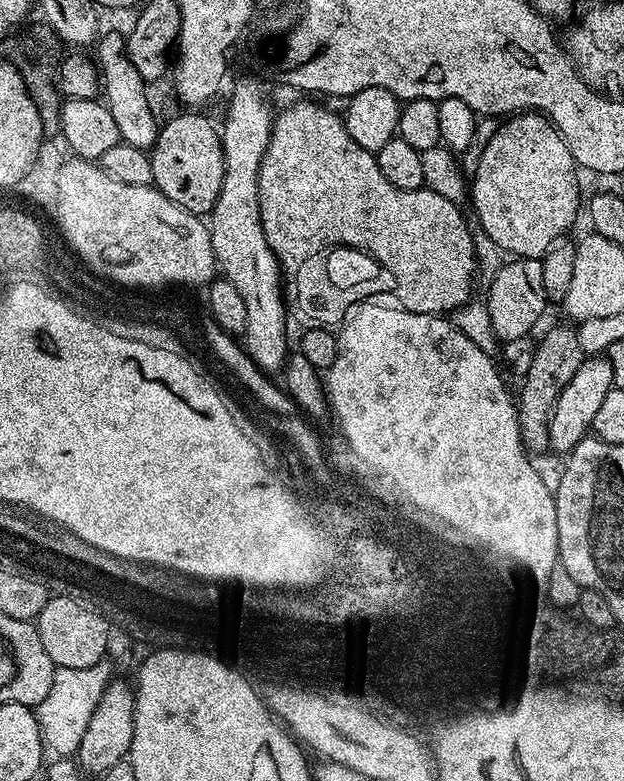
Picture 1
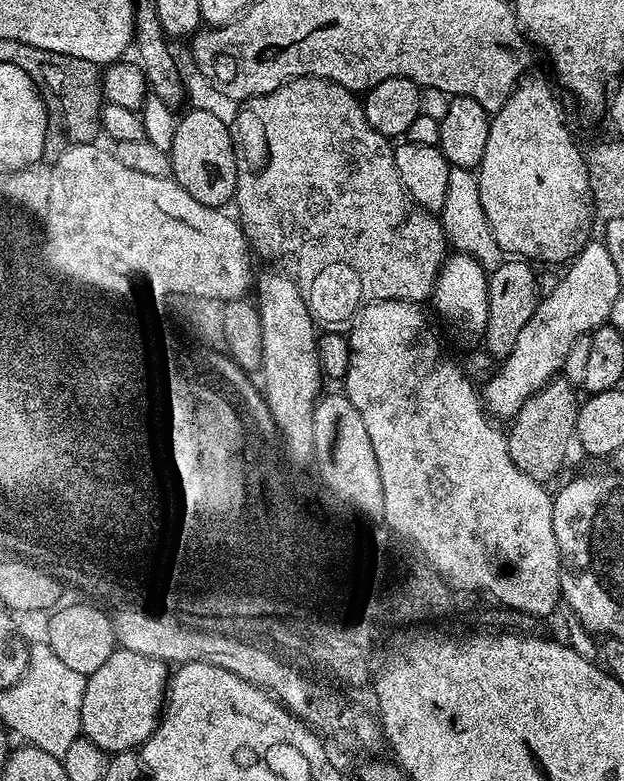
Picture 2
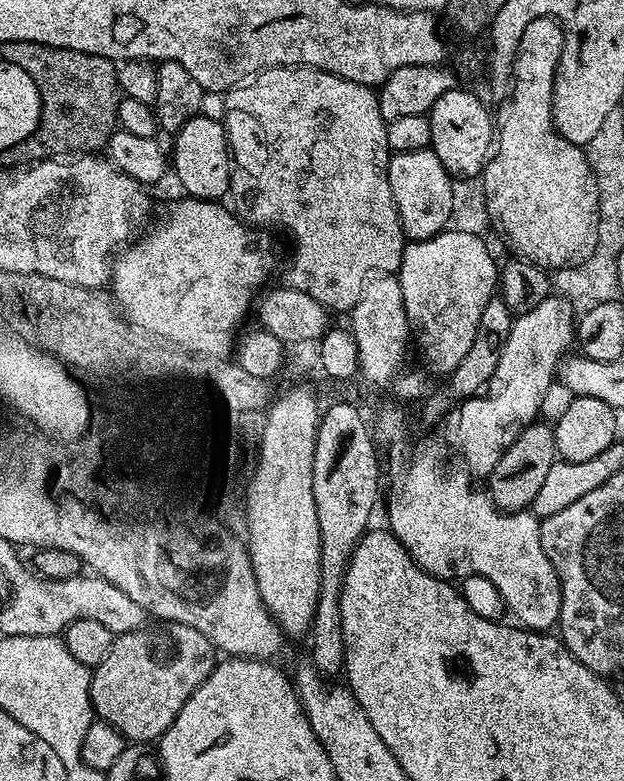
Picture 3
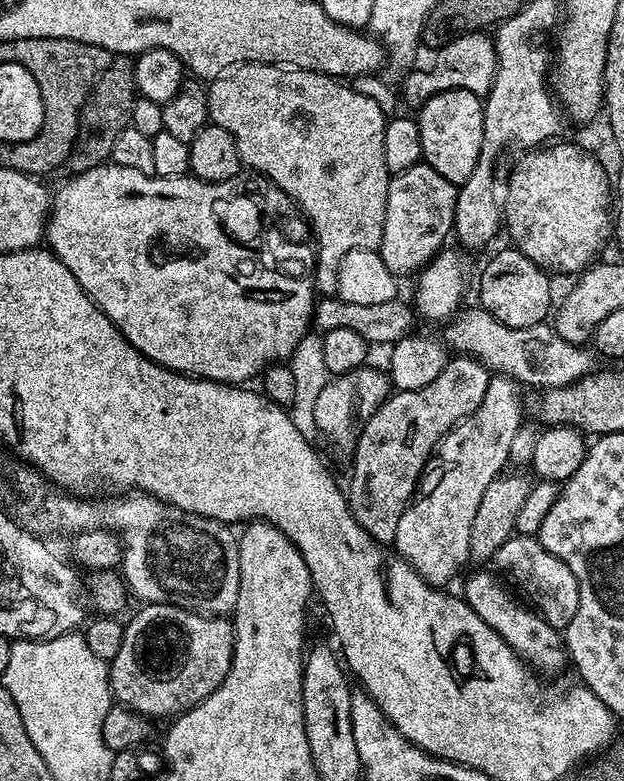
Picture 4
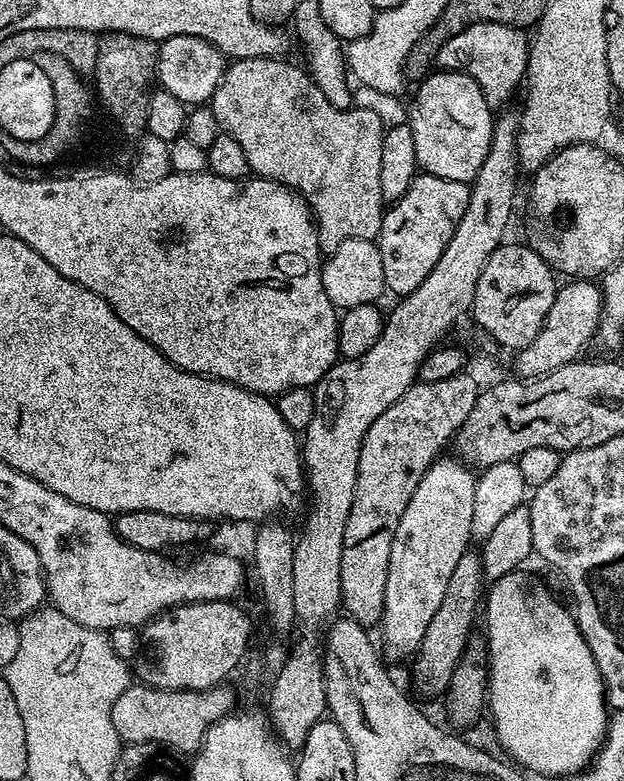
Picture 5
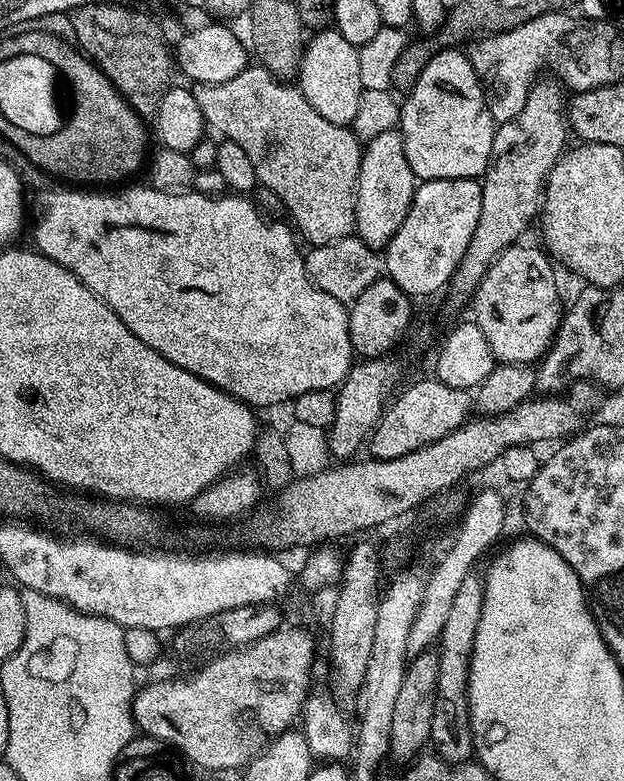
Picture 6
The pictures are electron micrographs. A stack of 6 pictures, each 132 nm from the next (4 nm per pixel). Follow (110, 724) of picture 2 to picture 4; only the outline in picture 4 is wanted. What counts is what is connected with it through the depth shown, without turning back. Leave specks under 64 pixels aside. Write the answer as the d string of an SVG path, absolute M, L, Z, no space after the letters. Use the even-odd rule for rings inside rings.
M144 604L133 614L132 621L124 624L122 644L108 666L108 686L112 690L113 701L145 718L175 718L195 704L201 704L211 692L218 690L232 665L235 641L231 619L202 616L199 612L187 612L185 608L173 604Z

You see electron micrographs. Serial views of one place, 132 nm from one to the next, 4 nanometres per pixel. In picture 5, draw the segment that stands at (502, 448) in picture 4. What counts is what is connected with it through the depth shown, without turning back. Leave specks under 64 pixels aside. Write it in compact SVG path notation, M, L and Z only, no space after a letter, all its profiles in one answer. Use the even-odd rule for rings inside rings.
M437 459L431 464L422 482L418 482L390 546L384 616L378 625L380 636L384 639L382 652L387 659L388 656L392 660L415 657L426 628L445 597L450 576L462 554L469 551L468 540L473 539L477 473L459 459L444 459Z

